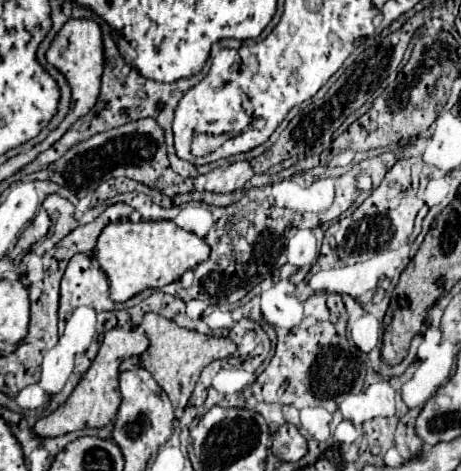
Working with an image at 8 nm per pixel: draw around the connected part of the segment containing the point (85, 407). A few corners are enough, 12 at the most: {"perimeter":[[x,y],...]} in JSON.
{"perimeter":[[139,329],[105,333],[69,399],[33,425],[37,437],[105,427],[117,413],[119,363],[141,355]]}

